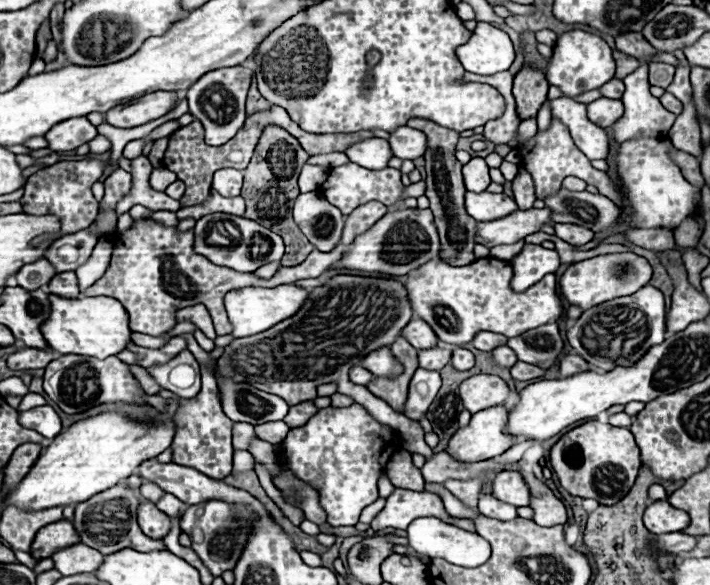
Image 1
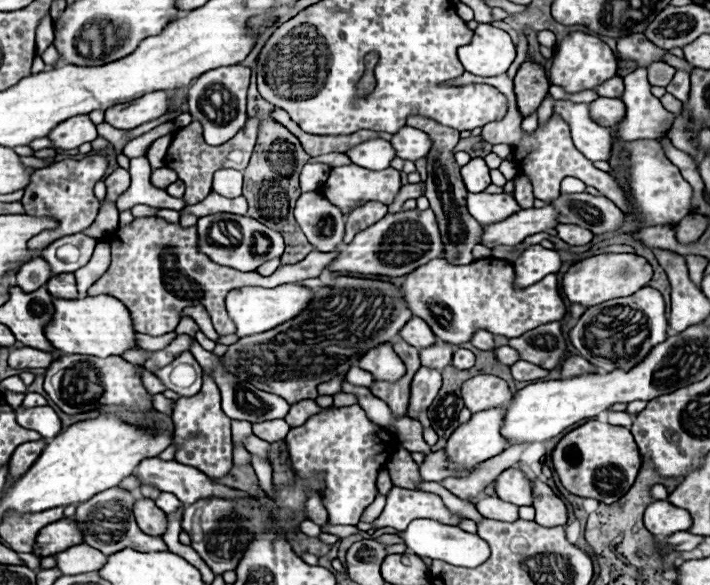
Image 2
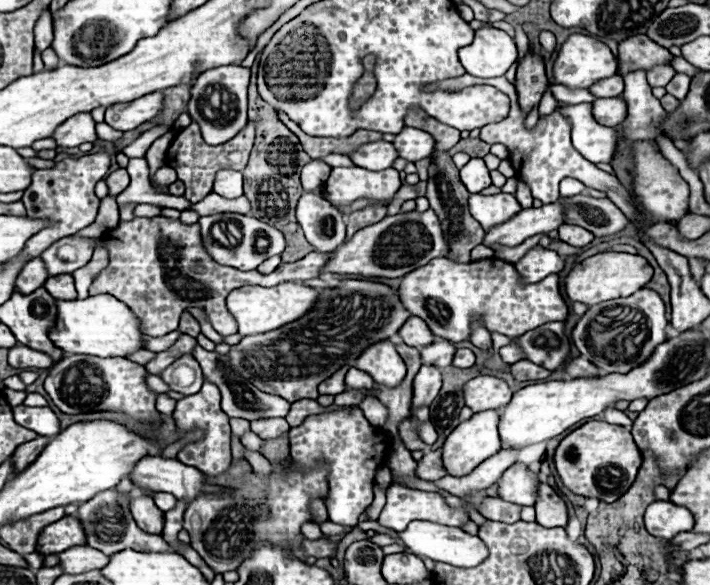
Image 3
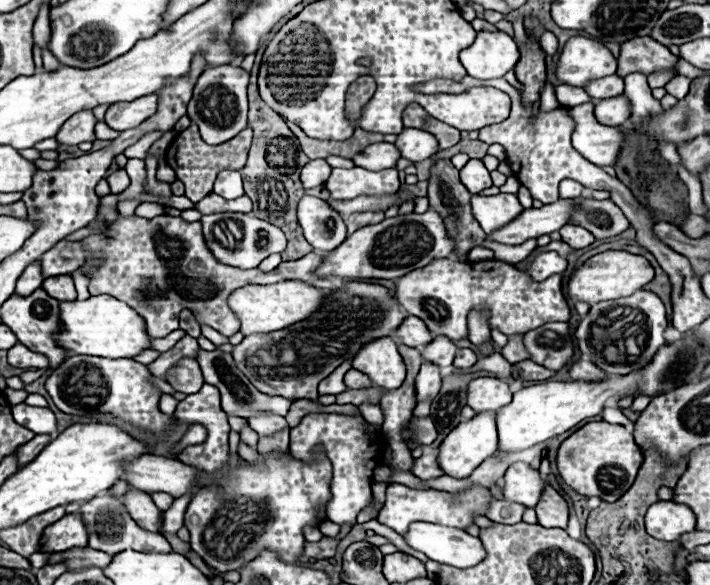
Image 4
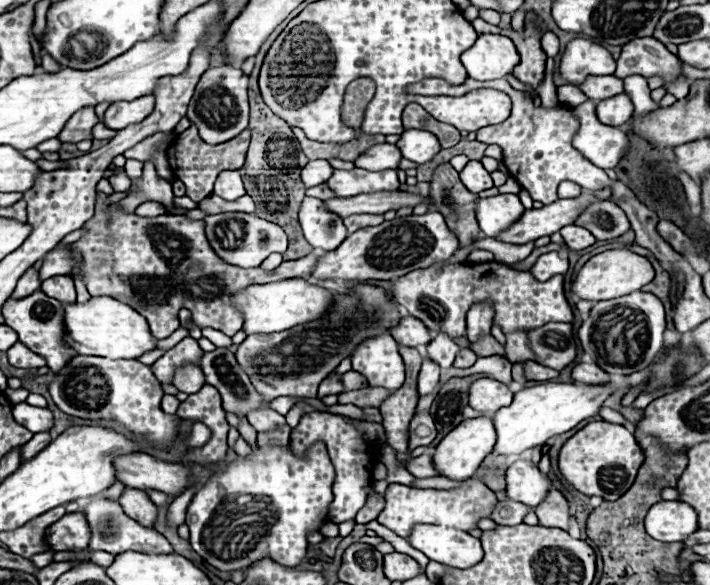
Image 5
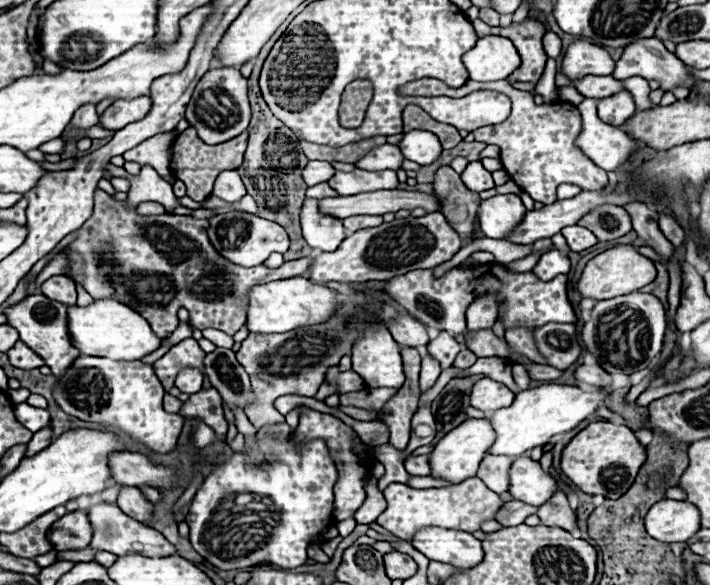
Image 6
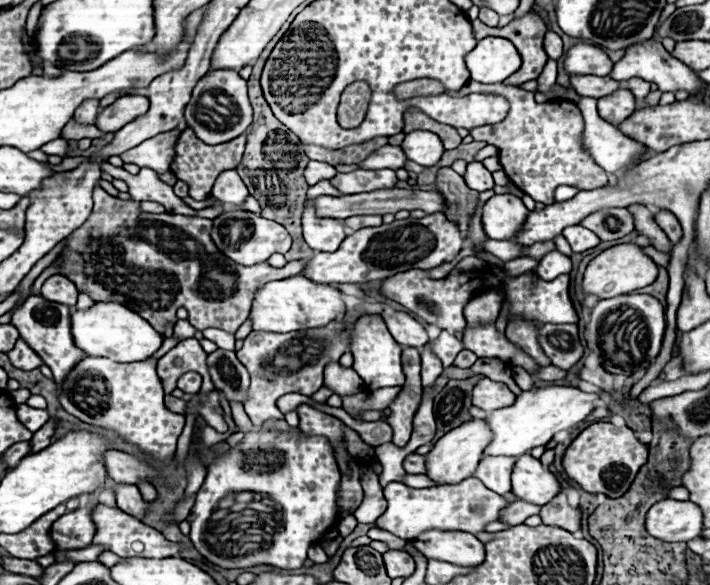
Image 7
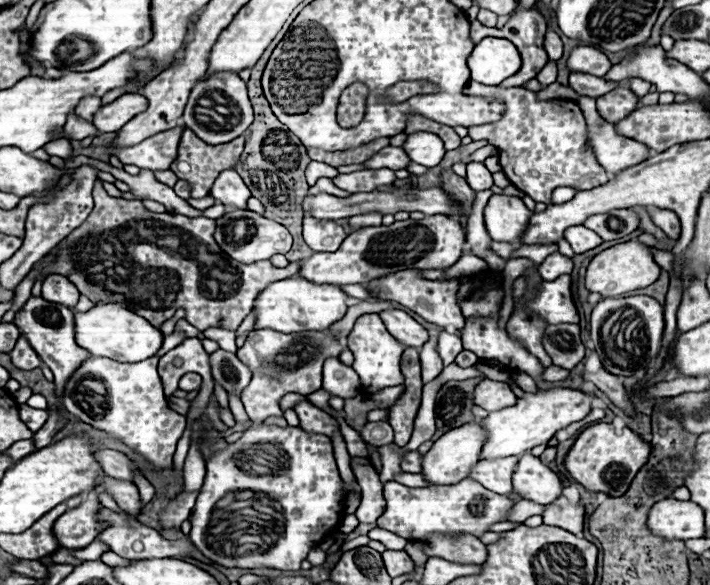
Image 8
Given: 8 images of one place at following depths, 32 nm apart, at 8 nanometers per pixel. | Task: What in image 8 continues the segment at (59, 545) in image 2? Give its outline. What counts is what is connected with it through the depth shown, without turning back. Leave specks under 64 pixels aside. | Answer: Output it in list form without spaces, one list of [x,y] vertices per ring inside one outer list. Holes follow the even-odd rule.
[[[90,492],[90,498],[84,504],[62,514],[52,528],[60,548],[80,550],[94,542],[96,532],[100,532],[100,522],[96,522],[98,510],[100,510],[98,494]]]

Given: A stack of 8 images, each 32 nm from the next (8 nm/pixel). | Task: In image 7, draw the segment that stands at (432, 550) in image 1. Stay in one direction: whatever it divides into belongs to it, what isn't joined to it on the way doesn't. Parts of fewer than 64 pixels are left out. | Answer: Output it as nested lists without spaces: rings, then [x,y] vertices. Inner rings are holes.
[[[426,530],[412,542],[426,558],[442,560],[456,566],[478,566],[484,562],[484,544],[464,532],[454,530]]]

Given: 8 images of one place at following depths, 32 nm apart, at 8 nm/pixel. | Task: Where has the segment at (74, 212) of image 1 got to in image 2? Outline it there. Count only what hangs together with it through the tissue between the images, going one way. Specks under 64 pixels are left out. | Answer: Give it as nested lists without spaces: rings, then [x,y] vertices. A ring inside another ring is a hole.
[[[94,154],[94,156],[86,156],[82,160],[54,162],[52,166],[40,168],[30,176],[30,184],[24,188],[24,198],[20,200],[24,204],[26,214],[52,216],[60,222],[60,226],[56,230],[46,230],[44,234],[38,234],[36,238],[32,238],[28,242],[28,248],[42,250],[62,236],[86,230],[94,222],[98,208],[100,208],[100,200],[96,200],[92,188],[98,180],[102,180],[106,168],[108,168],[108,160],[102,154]]]

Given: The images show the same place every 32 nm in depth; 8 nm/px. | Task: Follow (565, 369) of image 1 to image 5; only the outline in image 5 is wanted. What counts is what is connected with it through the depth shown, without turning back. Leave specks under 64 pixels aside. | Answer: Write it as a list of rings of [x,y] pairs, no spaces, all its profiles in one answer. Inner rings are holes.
[[[580,362],[572,368],[572,378],[578,382],[586,382],[586,384],[610,382],[610,376],[604,370],[600,370],[596,364],[586,364],[586,362]]]

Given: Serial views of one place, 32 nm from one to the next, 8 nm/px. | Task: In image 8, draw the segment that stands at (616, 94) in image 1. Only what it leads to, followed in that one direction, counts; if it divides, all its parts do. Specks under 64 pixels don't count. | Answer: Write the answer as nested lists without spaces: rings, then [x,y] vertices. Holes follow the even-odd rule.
[[[570,74],[570,88],[574,88],[580,96],[590,96],[590,98],[600,98],[608,92],[612,92],[618,84],[606,78],[590,76],[590,74]]]

